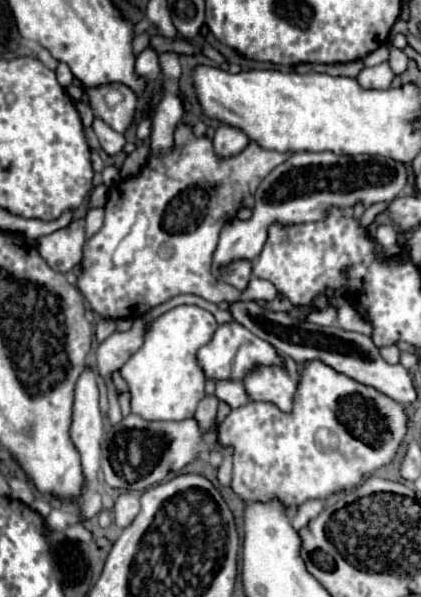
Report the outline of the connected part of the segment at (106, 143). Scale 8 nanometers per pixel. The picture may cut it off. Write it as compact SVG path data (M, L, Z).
M95 118L93 120L93 130L95 130L95 134L97 134L97 138L99 138L99 144L101 144L101 148L107 152L107 154L117 154L119 150L123 150L123 146L125 146L125 136L123 134L119 134L119 132L115 132L111 126L107 126L103 120L99 120L99 118Z

